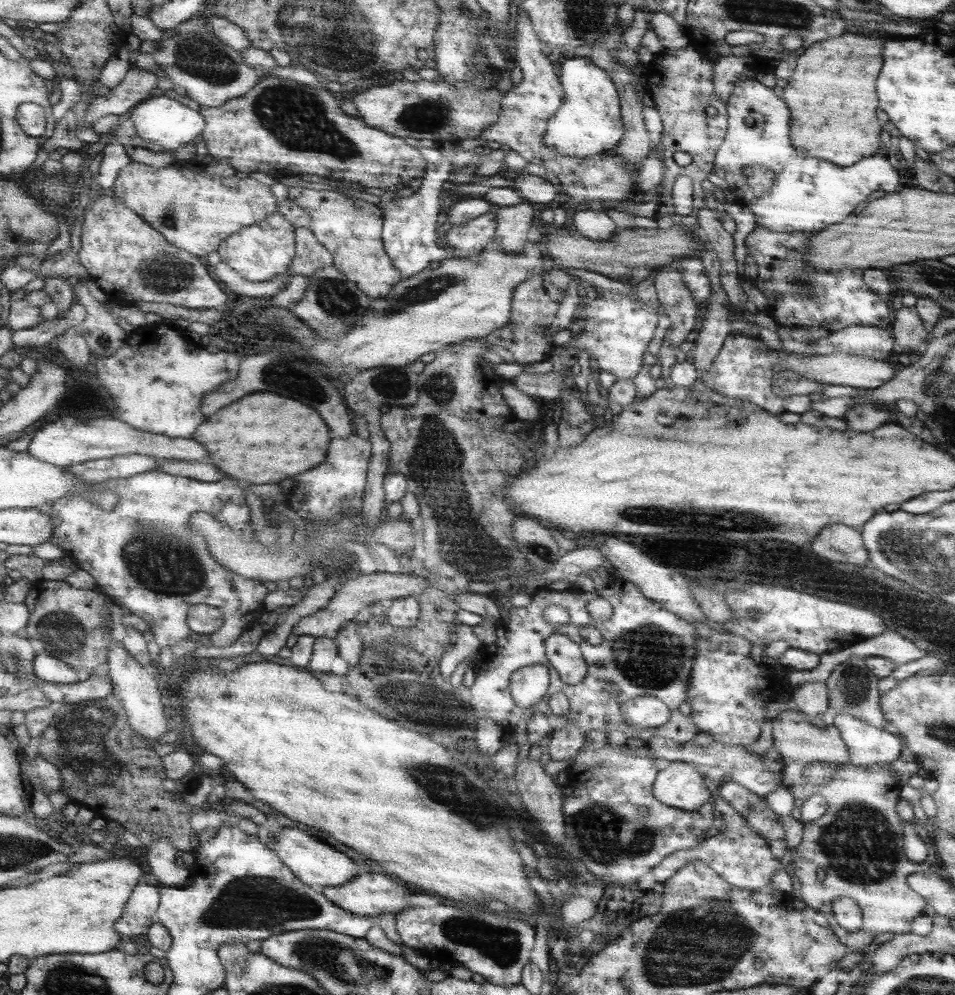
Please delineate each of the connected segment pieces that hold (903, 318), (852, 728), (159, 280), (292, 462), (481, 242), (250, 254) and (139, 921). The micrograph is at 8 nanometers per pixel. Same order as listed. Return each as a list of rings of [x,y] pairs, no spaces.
[[[901,307],[894,311],[893,322],[889,326],[897,350],[919,351],[928,340],[928,331],[923,321],[917,316],[914,307]]]
[[[835,712],[836,729],[846,746],[849,762],[853,766],[874,766],[879,763],[890,763],[899,758],[899,752],[903,747],[900,737],[879,728],[873,728],[862,720],[849,716],[844,712]]]
[[[105,192],[102,195],[93,201],[91,206],[85,210],[84,214],[84,223],[83,231],[81,235],[81,247],[78,251],[81,264],[86,268],[91,280],[93,280],[106,295],[107,300],[112,302],[117,302],[118,304],[128,305],[133,304],[134,302],[167,302],[169,304],[176,304],[177,306],[195,308],[195,309],[217,309],[217,310],[229,310],[230,304],[235,302],[234,296],[227,296],[231,294],[230,292],[225,292],[219,282],[215,280],[214,274],[209,274],[209,268],[205,264],[201,264],[199,257],[187,252],[186,250],[181,250],[178,246],[175,246],[174,243],[169,242],[166,239],[166,235],[162,231],[157,230],[151,223],[148,223],[141,215],[136,214],[133,210],[130,210],[125,203],[122,202],[118,196],[110,192]]]
[[[253,394],[253,396],[247,396],[219,410],[217,414],[209,418],[207,424],[199,428],[194,439],[195,442],[201,442],[209,450],[213,462],[223,472],[227,472],[233,478],[251,482],[251,484],[277,484],[285,478],[313,470],[315,466],[325,462],[327,450],[331,444],[329,428],[317,410],[313,410],[311,406],[305,406],[303,402],[281,398],[277,394]]]
[[[485,212],[468,220],[461,226],[451,227],[446,233],[448,244],[453,252],[463,257],[472,257],[482,252],[494,236],[495,212]]]
[[[275,213],[248,226],[223,241],[217,250],[223,263],[227,263],[243,278],[260,283],[273,280],[286,273],[296,255],[296,228],[283,214]]]
[[[141,883],[133,890],[123,917],[115,923],[118,933],[125,938],[144,934],[155,923],[161,901],[159,886]]]

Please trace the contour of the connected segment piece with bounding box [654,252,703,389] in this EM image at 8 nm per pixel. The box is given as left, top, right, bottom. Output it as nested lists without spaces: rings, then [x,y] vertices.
[[[699,252],[698,254],[689,254],[688,256],[681,256],[680,258],[676,258],[676,260],[662,264],[662,266],[659,266],[661,270],[657,270],[658,273],[655,275],[654,288],[656,298],[660,304],[660,311],[664,312],[665,316],[667,316],[669,320],[669,327],[663,334],[659,351],[657,352],[658,362],[661,366],[660,377],[663,379],[664,388],[667,389],[674,386],[674,384],[670,381],[669,373],[671,367],[676,363],[675,350],[677,350],[677,347],[684,342],[686,334],[695,329],[694,320],[696,319],[696,300],[691,296],[691,293],[685,286],[678,269],[678,264],[685,259],[697,258],[702,254],[703,252]]]

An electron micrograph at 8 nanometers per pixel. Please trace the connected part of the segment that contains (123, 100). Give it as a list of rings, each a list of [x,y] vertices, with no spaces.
[[[132,66],[127,77],[119,86],[112,88],[103,96],[94,98],[84,115],[85,125],[79,126],[93,128],[93,125],[102,117],[112,114],[128,117],[132,110],[153,92],[157,92],[156,86],[159,79],[155,74],[150,74]]]

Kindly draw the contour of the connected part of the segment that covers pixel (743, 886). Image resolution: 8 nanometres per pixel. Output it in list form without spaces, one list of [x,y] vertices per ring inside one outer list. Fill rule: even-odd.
[[[695,767],[699,769],[699,774],[703,777],[707,790],[712,794],[710,801],[713,810],[720,812],[723,824],[725,825],[723,829],[719,829],[719,833],[706,838],[699,846],[689,850],[677,850],[668,854],[657,866],[652,867],[650,870],[653,877],[655,877],[655,881],[662,884],[675,870],[680,869],[684,864],[691,861],[699,861],[706,864],[713,872],[717,872],[721,880],[737,890],[759,890],[763,886],[770,886],[771,876],[781,867],[780,859],[771,856],[767,841],[750,830],[745,824],[743,817],[737,814],[718,795],[718,788],[723,780],[715,778],[715,780],[711,781],[707,777],[705,768]]]

